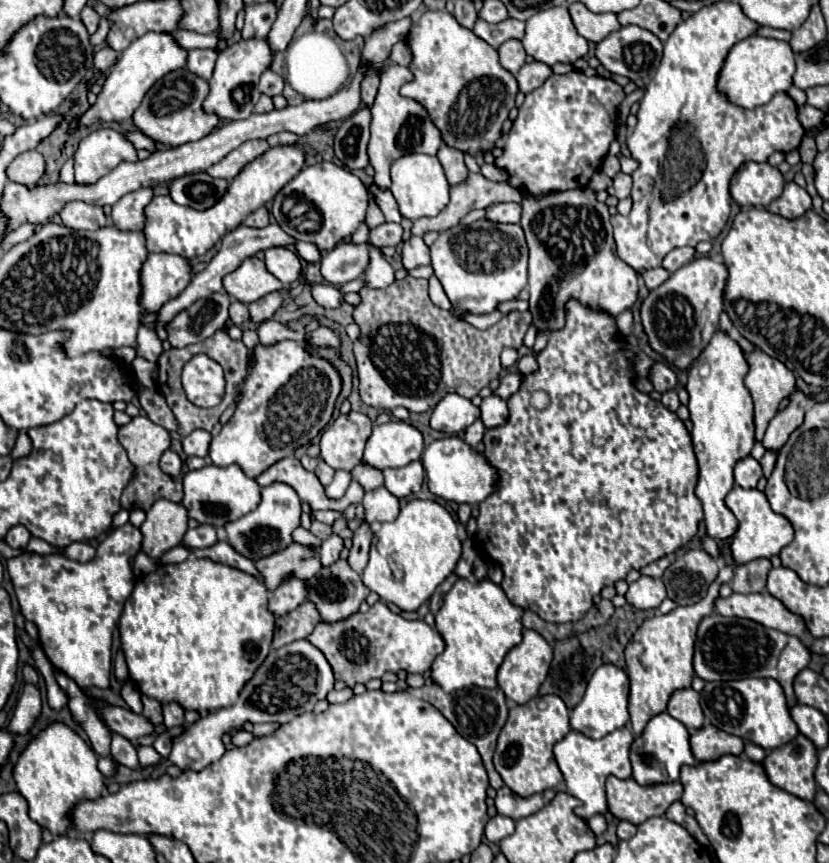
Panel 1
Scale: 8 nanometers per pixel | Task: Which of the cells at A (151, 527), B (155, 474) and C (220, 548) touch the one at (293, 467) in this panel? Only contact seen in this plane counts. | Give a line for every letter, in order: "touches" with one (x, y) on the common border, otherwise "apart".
A: apart
B: apart
C: apart

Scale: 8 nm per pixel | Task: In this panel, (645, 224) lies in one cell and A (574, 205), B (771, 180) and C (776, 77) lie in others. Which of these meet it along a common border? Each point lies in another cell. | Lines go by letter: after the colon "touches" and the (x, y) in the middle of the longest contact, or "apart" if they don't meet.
A: touches (615, 248)
B: touches (737, 169)
C: touches (725, 95)

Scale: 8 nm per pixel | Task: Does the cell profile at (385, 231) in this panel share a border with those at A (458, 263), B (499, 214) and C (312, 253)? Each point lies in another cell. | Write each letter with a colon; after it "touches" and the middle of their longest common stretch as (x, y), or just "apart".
A: apart
B: apart
C: apart

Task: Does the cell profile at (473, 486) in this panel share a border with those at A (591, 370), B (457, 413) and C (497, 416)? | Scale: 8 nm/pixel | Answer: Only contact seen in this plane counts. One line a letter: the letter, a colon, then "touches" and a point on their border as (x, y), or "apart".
A: touches (497, 478)
B: touches (453, 434)
C: apart

